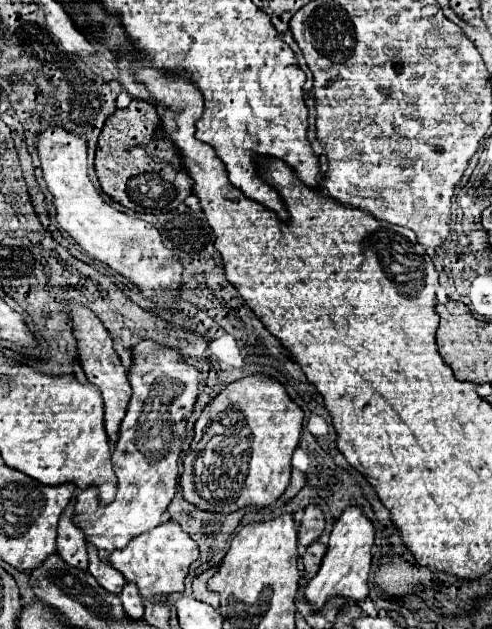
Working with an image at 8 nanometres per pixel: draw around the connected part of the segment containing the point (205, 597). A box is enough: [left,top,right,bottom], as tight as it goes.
[193,567,219,609]

